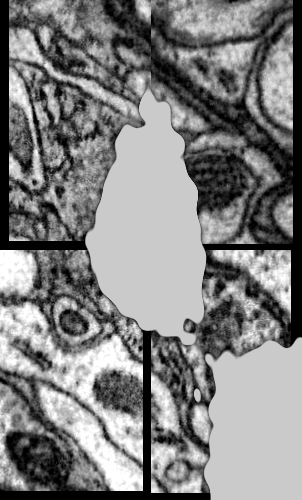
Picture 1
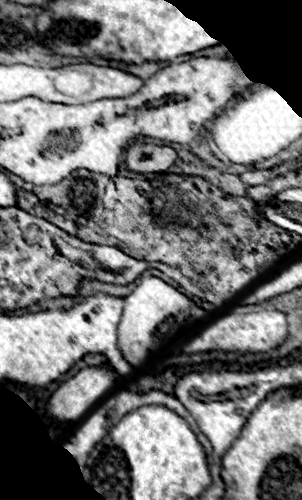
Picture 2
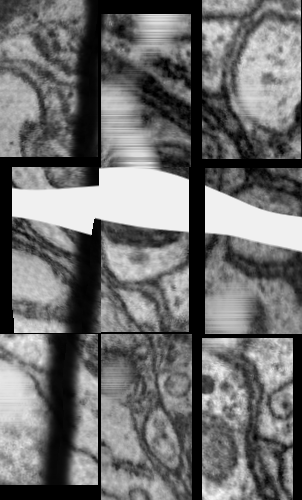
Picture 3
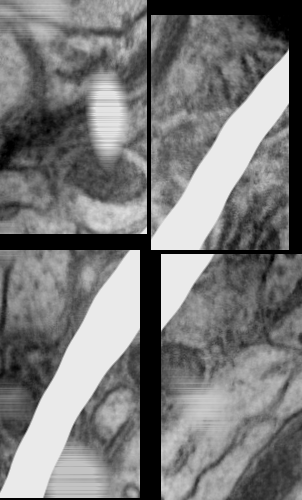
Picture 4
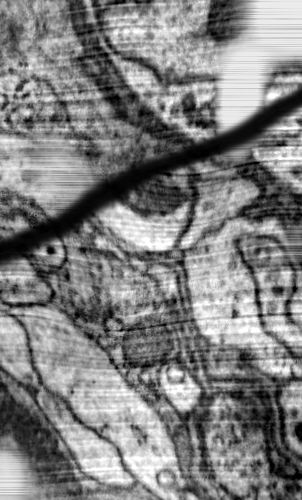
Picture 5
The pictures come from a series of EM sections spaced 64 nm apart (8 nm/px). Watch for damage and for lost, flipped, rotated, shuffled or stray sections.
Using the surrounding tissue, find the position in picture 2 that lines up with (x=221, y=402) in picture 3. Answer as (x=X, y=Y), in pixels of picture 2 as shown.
(x=0, y=261)

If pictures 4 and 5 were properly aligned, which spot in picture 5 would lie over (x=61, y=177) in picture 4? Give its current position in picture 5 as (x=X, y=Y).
(x=201, y=192)

